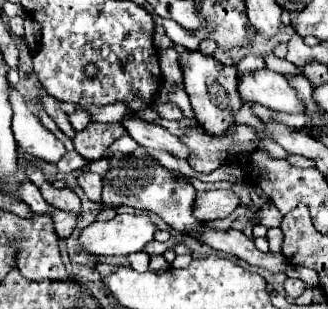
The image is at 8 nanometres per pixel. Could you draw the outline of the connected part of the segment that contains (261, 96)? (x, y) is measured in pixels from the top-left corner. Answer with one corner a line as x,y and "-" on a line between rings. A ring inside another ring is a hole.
262,68
244,74
238,80
238,84
240,84
238,92
244,102
258,102
272,110
290,112
290,114
298,114
306,110
298,92
292,88
290,80
284,74

